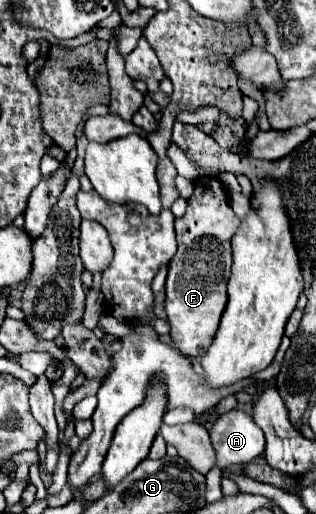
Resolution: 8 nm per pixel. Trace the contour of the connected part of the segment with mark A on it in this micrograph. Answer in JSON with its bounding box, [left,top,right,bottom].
[211,410,265,466]

